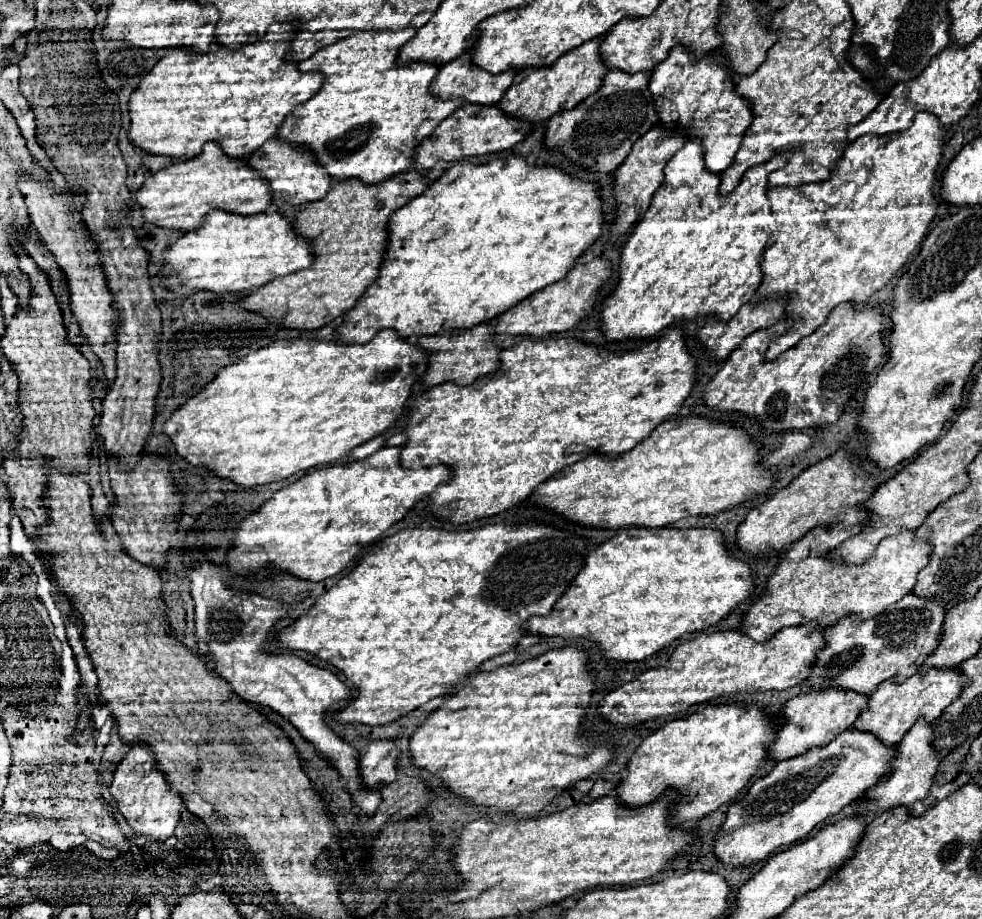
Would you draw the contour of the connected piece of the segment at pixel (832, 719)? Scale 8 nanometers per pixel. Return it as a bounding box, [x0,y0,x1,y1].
[770,689,868,761]

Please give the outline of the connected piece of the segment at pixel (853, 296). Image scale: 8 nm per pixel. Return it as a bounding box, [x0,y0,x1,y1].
[758,111,948,361]

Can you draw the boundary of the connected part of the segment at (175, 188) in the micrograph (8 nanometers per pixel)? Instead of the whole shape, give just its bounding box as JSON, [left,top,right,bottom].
[136,141,274,231]

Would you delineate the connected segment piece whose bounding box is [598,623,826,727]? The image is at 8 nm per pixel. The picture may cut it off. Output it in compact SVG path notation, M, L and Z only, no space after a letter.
M808 623L808 625L800 625L800 627L784 627L764 643L758 643L752 637L748 637L746 633L736 631L736 629L716 631L716 633L708 633L708 635L702 633L696 639L678 645L678 649L674 649L674 653L668 659L668 667L648 669L638 679L608 693L598 707L598 713L604 715L608 721L616 723L618 727L626 727L626 725L642 723L642 721L656 719L662 715L686 713L686 709L690 705L704 703L704 701L716 699L720 695L730 695L730 693L738 693L738 691L752 693L752 691L766 691L766 689L780 691L780 689L794 687L800 681L804 681L806 677L810 677L810 673L816 665L816 659L818 659L818 651L822 651L822 647L826 645L824 631L826 631L826 627L818 629L816 623Z

